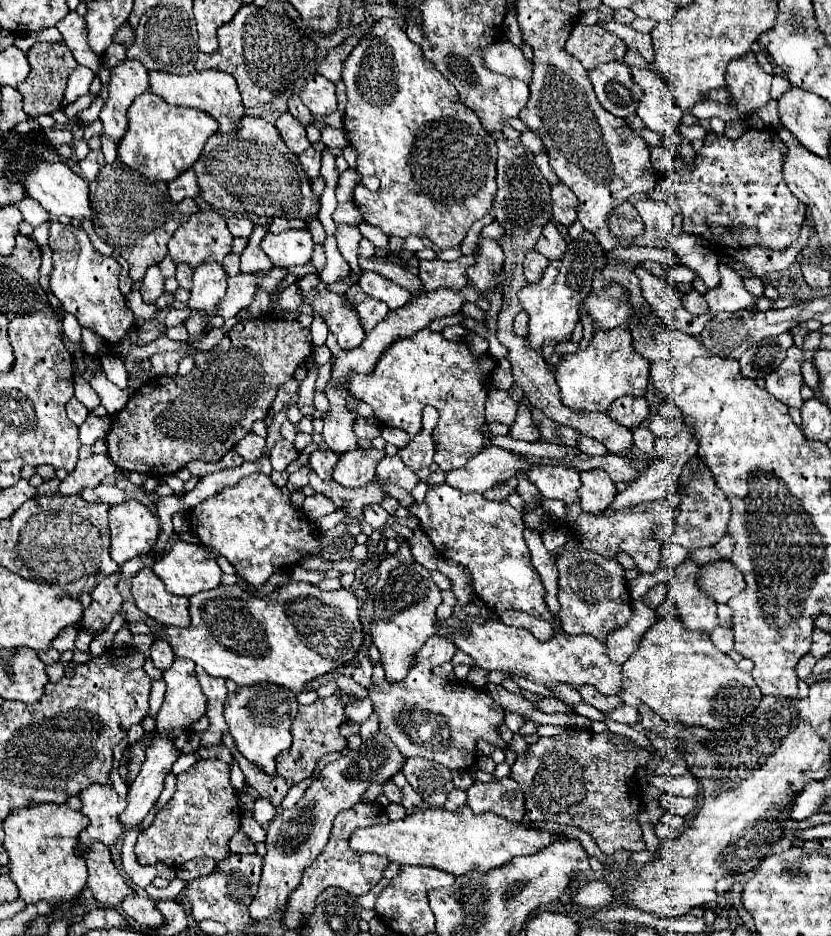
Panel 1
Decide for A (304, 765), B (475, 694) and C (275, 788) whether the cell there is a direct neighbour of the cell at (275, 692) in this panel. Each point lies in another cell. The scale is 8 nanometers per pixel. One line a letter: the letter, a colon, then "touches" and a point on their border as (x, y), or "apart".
A: touches (291, 739)
B: apart
C: touches (247, 758)

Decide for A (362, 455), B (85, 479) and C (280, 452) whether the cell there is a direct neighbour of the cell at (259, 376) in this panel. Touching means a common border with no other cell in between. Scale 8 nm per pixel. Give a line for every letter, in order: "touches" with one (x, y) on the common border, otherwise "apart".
A: apart
B: touches (112, 461)
C: apart

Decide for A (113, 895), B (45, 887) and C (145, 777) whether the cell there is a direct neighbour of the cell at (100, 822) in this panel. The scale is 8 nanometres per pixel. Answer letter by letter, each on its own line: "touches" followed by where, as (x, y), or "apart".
A: touches (92, 843)
B: touches (86, 826)
C: touches (119, 815)

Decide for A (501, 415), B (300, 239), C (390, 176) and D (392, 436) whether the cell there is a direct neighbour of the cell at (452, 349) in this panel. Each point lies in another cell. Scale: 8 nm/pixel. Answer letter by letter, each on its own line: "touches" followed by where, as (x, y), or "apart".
A: touches (484, 407)
B: apart
C: apart
D: touches (397, 427)

